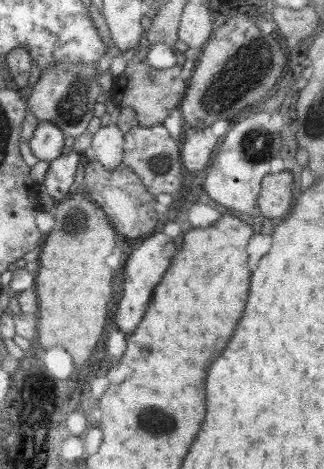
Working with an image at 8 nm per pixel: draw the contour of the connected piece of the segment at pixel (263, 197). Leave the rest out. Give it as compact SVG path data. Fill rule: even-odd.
M288 170L264 175L257 206L268 220L280 218L280 216L288 214L291 209L294 202L292 197L293 178L292 173Z

